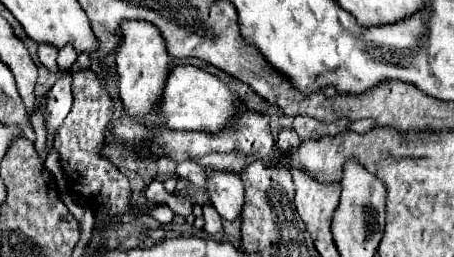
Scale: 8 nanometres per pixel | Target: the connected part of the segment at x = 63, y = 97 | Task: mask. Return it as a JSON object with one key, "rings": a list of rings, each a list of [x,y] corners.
{"rings":[[[60,71],[58,81],[48,93],[48,109],[44,117],[46,129],[58,129],[62,121],[66,119],[70,107],[72,107],[72,93],[70,93],[70,83],[72,83],[72,71]]]}

